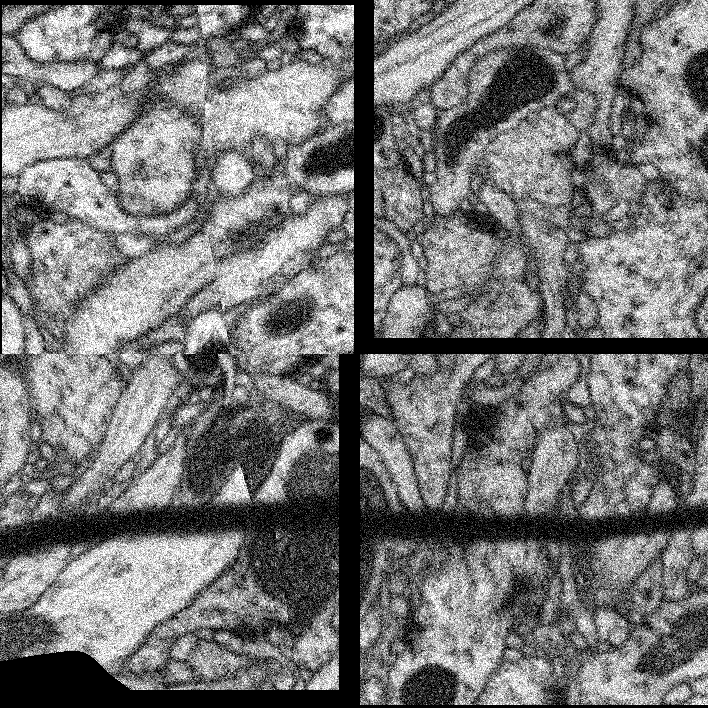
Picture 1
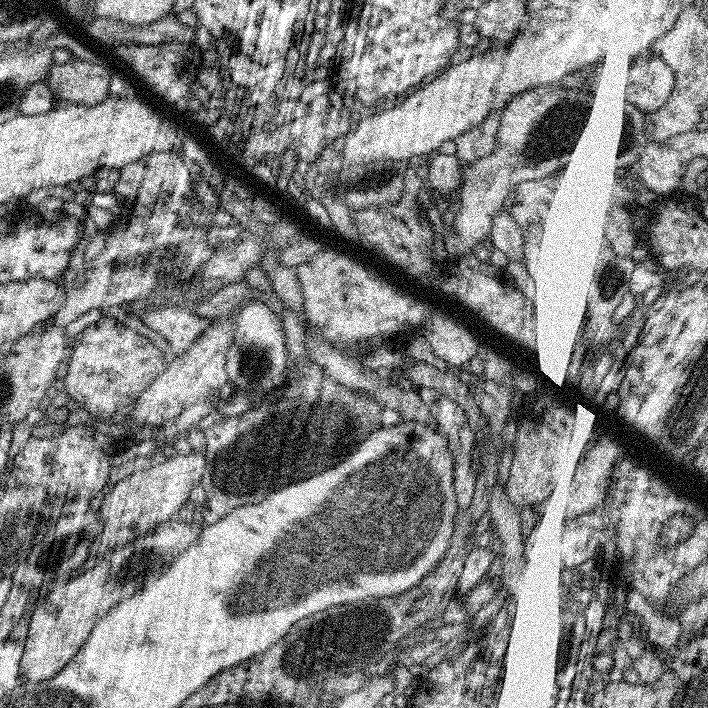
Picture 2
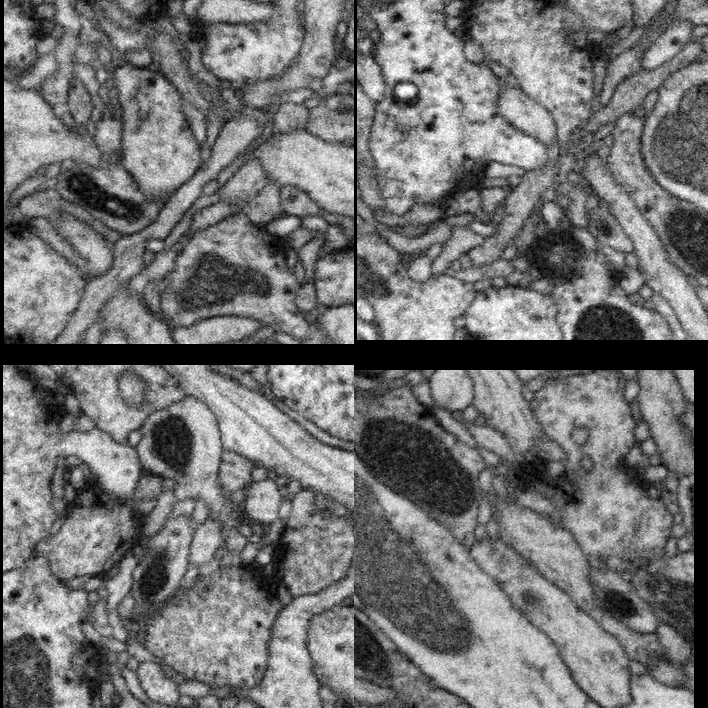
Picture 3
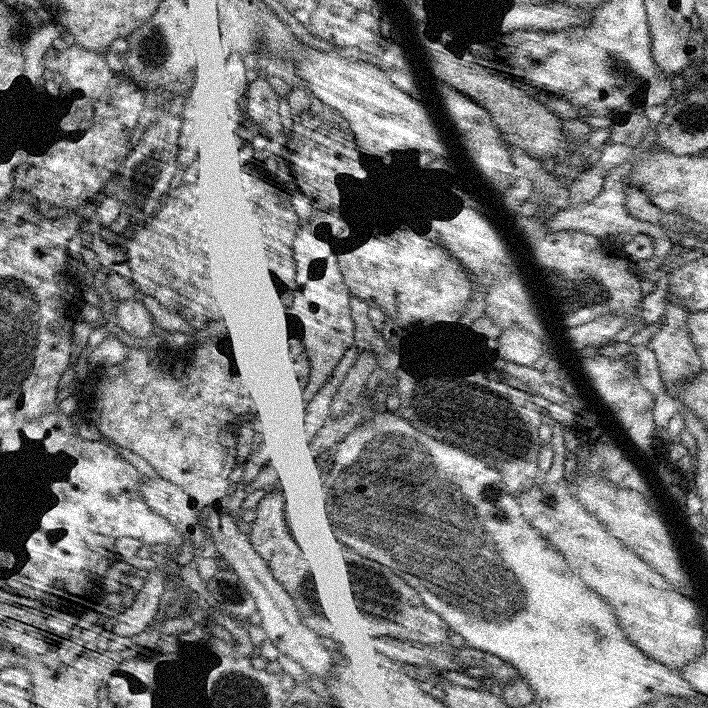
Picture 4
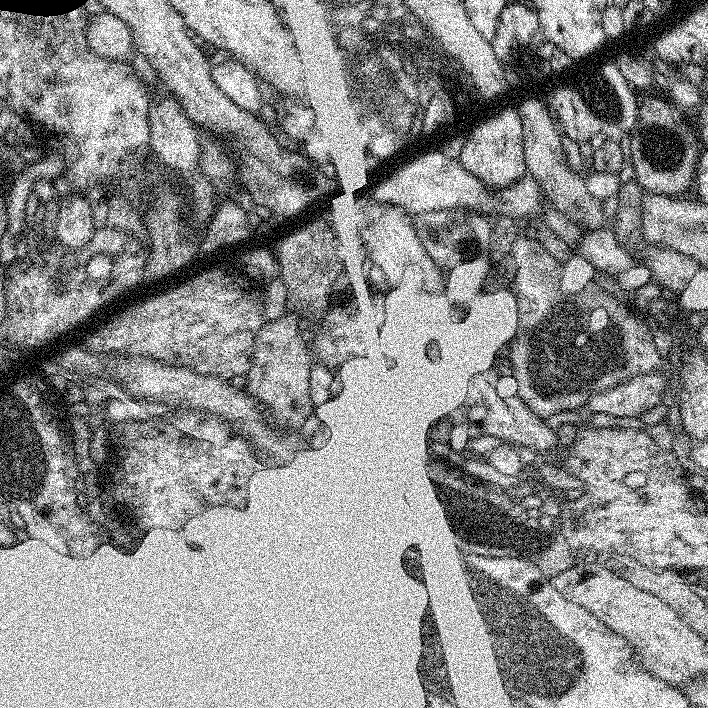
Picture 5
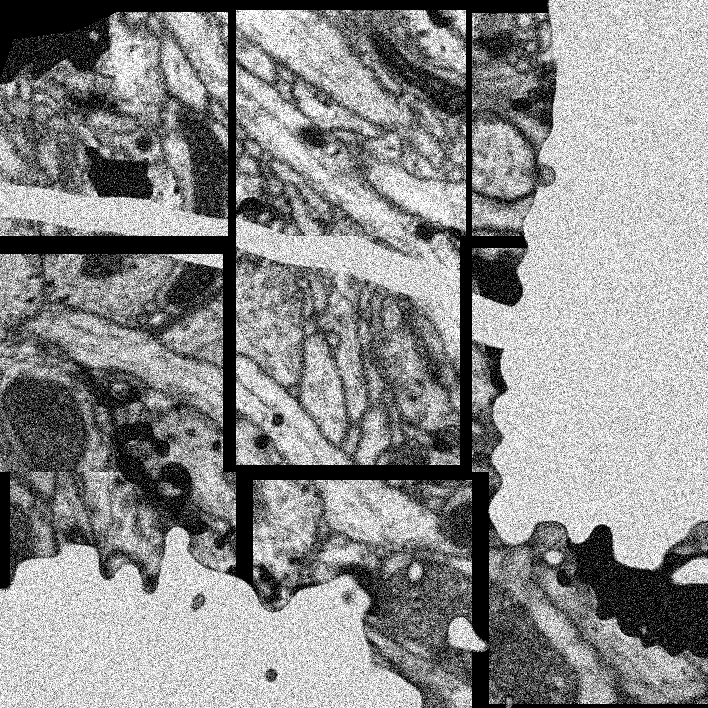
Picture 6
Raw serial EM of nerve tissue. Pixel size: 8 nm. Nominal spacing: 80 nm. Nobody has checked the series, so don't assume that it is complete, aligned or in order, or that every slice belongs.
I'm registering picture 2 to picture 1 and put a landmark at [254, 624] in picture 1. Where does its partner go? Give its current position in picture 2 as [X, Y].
[264, 704]

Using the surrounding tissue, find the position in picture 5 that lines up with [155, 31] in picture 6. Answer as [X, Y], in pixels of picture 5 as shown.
[134, 55]

